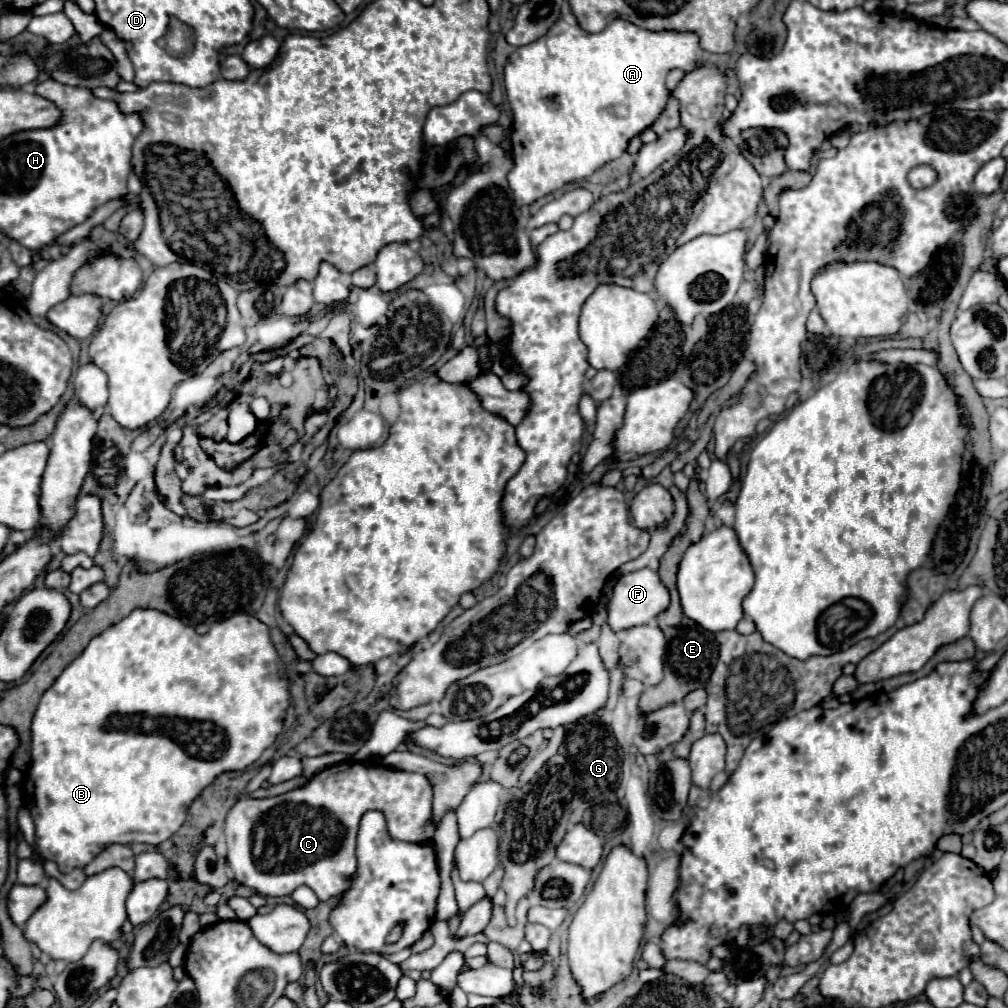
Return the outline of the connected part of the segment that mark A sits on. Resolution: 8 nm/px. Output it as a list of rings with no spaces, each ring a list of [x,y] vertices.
[[[622,18],[612,20],[598,34],[570,28],[558,20],[544,38],[516,48],[504,68],[504,86],[512,110],[510,156],[514,162],[506,178],[514,192],[514,202],[518,206],[532,204],[568,182],[588,178],[602,164],[620,158],[630,138],[652,126],[662,114],[670,98],[666,74],[674,68],[684,68],[684,72],[696,70],[700,64],[704,64],[704,50],[694,32],[650,32]]]

